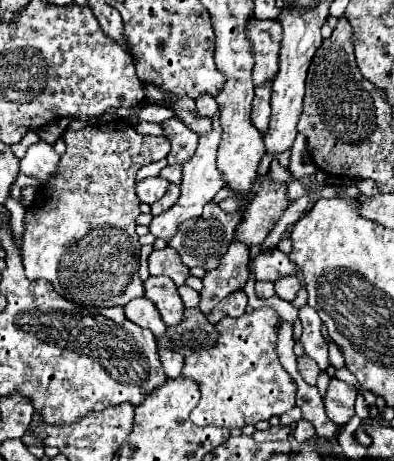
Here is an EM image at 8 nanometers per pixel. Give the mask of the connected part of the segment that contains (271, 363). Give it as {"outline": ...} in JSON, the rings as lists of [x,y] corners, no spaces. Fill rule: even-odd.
{"outline":[[[261,307],[253,313],[243,313],[241,317],[225,317],[217,323],[217,345],[185,357],[179,377],[193,379],[201,391],[199,405],[191,411],[191,421],[195,425],[241,429],[247,423],[255,425],[295,407],[297,385],[279,363],[275,351],[279,325],[281,317],[273,307]]]}

